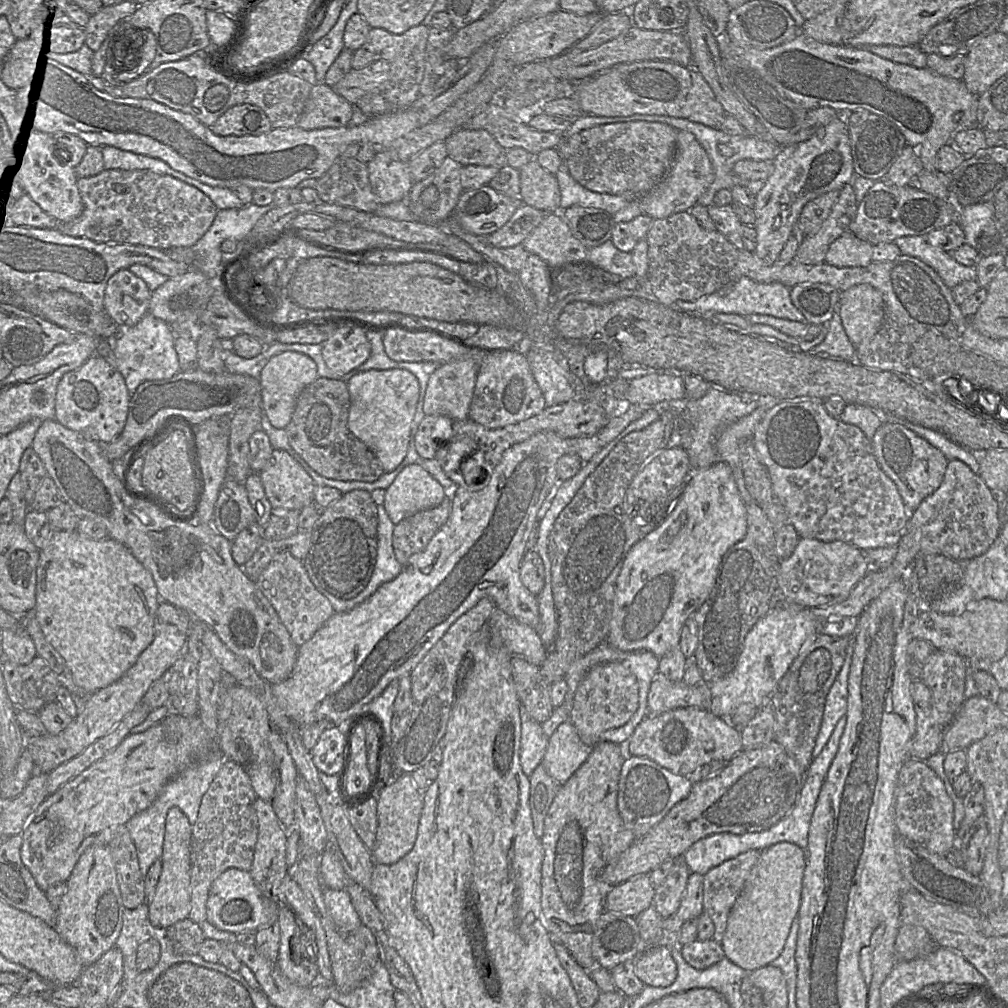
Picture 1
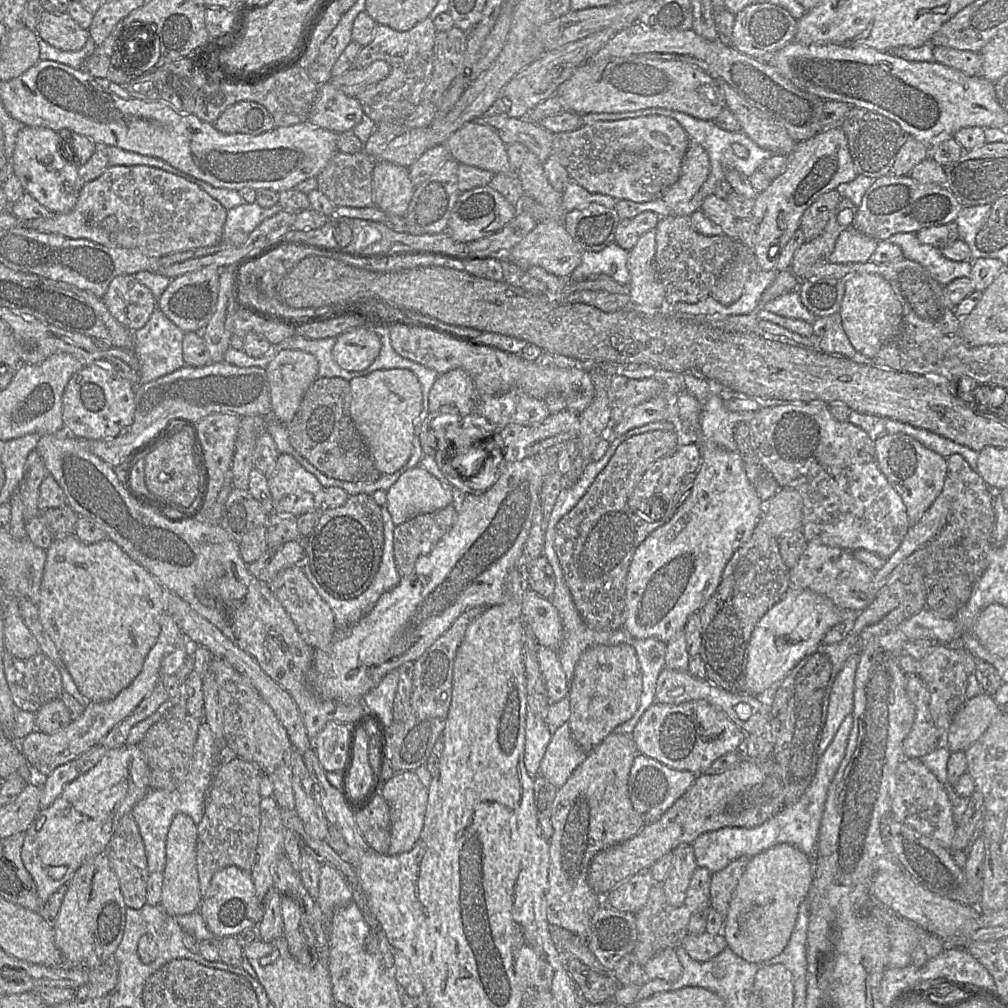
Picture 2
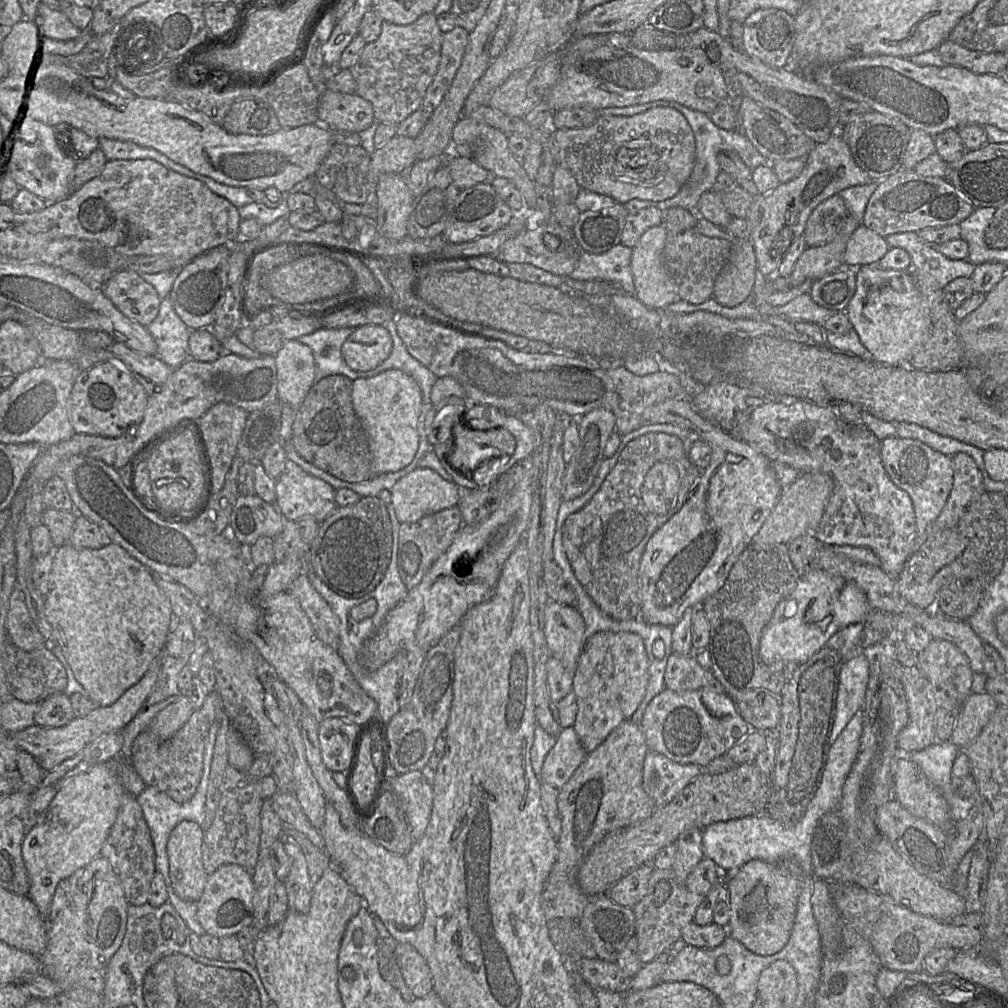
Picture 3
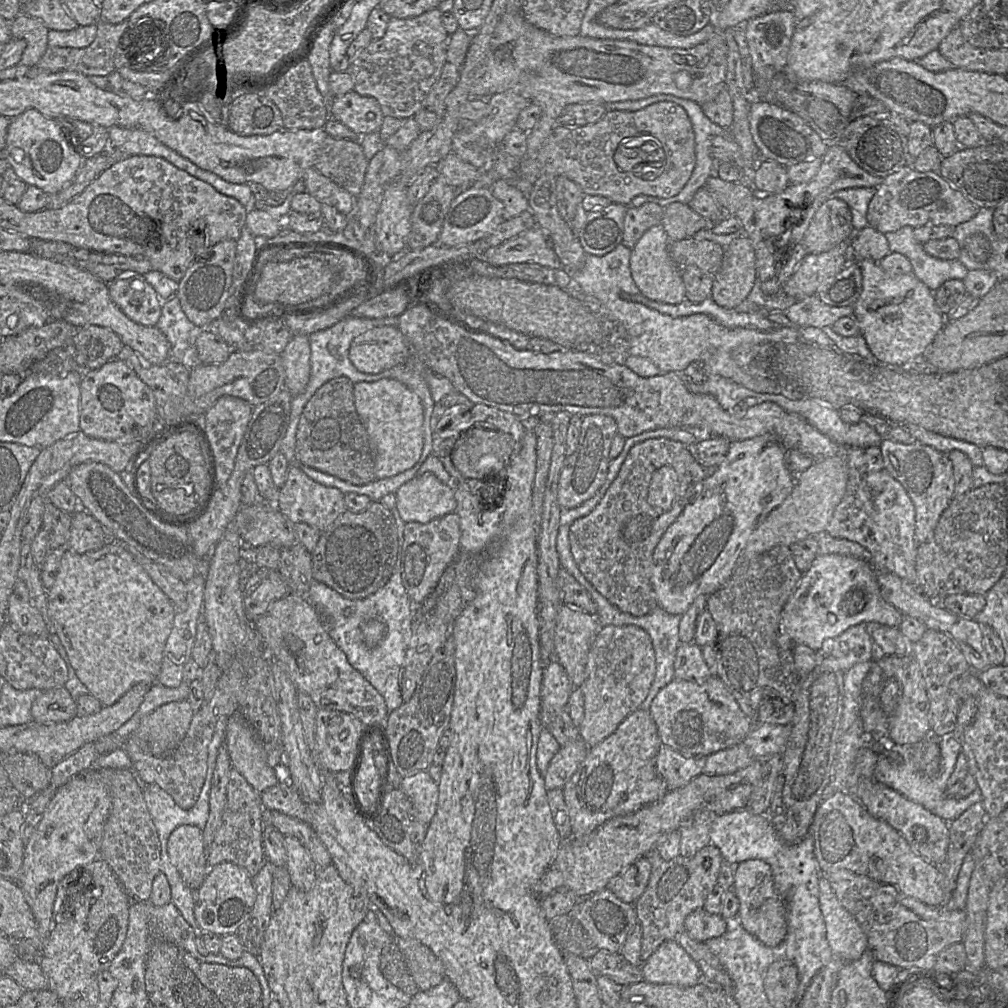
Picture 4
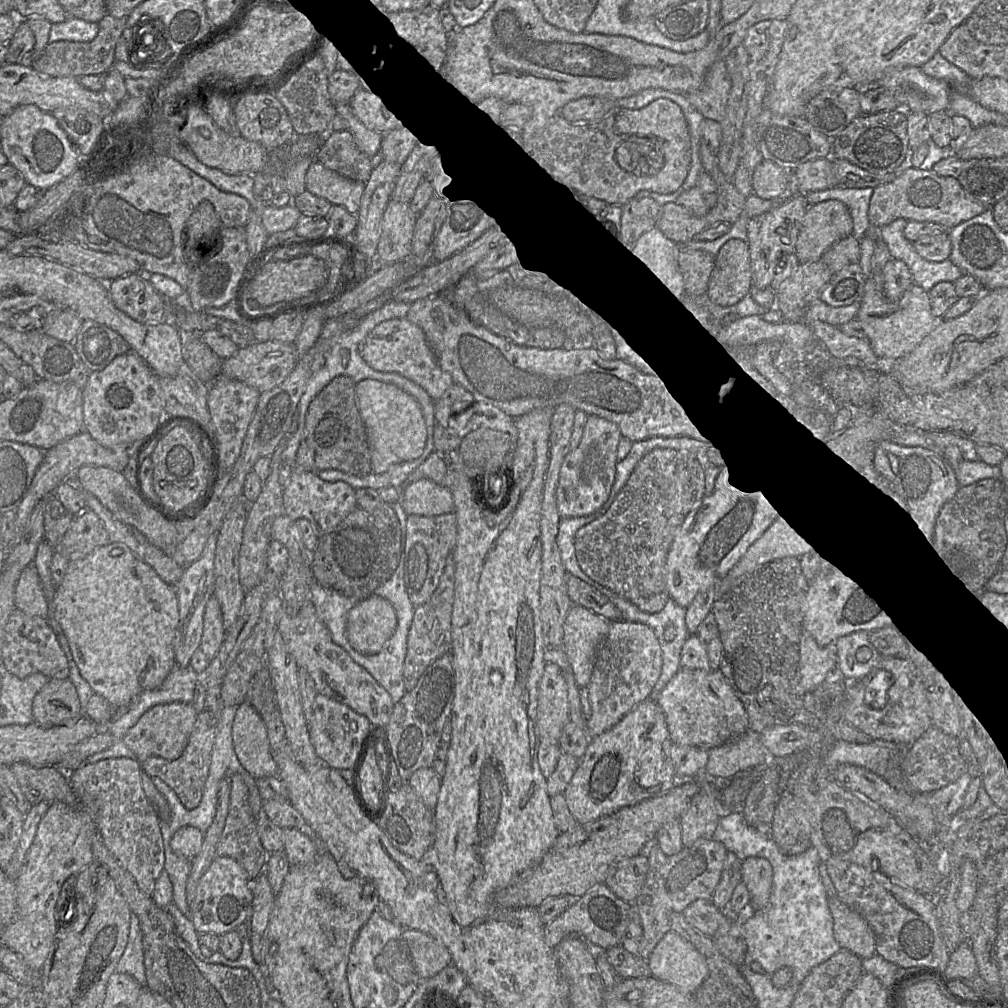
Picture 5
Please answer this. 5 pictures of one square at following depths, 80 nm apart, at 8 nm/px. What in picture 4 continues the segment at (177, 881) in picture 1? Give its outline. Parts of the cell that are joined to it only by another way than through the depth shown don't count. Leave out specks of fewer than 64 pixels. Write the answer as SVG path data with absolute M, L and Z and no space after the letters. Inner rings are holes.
M180 825L169 836L167 851L183 882L197 891L207 873L203 831L194 825Z

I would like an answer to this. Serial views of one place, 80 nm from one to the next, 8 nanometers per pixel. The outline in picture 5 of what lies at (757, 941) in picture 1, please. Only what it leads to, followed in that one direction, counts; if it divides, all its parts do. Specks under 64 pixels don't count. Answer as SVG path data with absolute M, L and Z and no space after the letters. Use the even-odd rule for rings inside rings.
M747 857L742 862L741 882L750 894L750 908L753 911L764 909L770 901L773 883L771 863L762 857Z

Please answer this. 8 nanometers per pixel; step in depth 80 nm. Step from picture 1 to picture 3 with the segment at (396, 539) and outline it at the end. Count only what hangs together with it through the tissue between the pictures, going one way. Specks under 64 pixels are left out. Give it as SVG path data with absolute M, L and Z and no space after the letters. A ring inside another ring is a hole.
M458 506L427 515L416 522L401 523L398 533L397 566L400 578L408 590L422 581L432 564L450 547L462 525Z

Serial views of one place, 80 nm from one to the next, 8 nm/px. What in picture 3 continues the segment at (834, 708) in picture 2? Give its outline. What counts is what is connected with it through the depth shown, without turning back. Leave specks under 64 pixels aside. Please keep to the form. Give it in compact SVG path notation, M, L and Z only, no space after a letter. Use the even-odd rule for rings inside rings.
M863 654L843 663L836 698L835 719L829 744L836 740L851 718L861 711L868 680L868 669L869 662Z

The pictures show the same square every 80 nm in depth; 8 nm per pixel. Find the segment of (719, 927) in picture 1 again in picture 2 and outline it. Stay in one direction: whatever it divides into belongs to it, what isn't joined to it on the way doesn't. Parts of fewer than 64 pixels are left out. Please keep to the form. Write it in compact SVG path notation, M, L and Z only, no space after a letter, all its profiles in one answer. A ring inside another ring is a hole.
M742 856L711 876L710 907L726 919L732 893L751 857Z

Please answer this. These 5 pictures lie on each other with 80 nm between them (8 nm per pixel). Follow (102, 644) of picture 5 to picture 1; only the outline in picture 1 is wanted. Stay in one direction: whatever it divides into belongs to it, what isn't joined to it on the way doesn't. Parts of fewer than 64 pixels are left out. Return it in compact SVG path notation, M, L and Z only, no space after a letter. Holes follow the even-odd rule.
M53 531L46 547L40 550L36 571L36 605L33 614L45 639L65 660L74 681L86 694L92 694L120 679L137 661L139 655L154 639L154 620L161 599L151 573L133 556L130 550L112 538L93 540L75 531Z

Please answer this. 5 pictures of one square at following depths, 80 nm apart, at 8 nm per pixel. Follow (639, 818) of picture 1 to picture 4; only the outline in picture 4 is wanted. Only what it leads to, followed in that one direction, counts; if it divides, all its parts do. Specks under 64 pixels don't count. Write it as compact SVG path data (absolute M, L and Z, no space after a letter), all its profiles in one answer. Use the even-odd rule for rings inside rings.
M661 746L656 769L668 791L681 788L703 773L705 757L686 758L668 746Z

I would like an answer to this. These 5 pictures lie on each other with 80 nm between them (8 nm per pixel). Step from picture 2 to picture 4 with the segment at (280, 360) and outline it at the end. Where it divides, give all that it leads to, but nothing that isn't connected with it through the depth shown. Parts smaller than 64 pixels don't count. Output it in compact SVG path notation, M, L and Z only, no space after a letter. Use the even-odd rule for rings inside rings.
M309 335L293 336L280 355L285 371L285 387L293 397L297 396L305 390L310 379Z

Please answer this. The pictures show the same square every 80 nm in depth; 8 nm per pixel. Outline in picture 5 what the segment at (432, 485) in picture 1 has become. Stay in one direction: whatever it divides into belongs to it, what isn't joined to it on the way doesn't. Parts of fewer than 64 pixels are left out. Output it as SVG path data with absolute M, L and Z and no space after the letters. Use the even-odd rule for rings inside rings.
M430 479L404 485L400 503L408 516L432 517L454 513L454 500L450 489Z

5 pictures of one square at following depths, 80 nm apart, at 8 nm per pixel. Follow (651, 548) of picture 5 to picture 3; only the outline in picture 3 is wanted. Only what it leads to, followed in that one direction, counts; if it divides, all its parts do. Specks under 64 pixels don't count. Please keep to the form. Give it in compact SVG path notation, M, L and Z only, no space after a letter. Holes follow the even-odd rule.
M653 432L631 440L621 452L616 465L608 473L599 490L579 511L570 514L562 528L565 553L575 577L594 603L615 620L641 618L641 598L639 588L640 560L651 536L663 526L685 504L696 489L702 470L694 465L680 438L675 435ZM658 461L672 462L679 473L679 488L668 512L659 515L650 511L642 498L642 485L649 469Z

